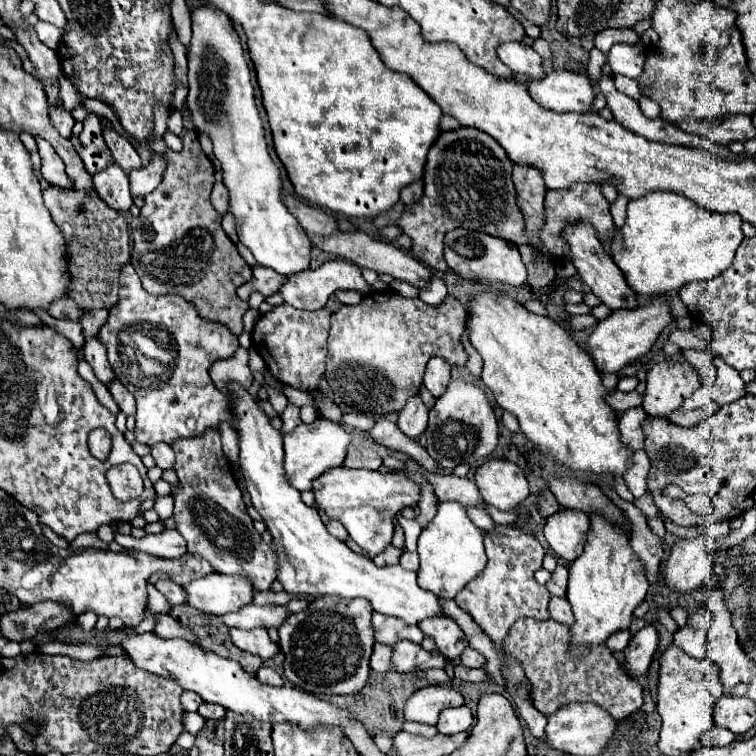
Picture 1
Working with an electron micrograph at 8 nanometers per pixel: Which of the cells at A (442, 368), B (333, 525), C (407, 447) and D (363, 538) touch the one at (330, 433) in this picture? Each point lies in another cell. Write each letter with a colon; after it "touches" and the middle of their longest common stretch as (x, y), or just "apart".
A: apart
B: apart
C: apart
D: touches (324, 473)

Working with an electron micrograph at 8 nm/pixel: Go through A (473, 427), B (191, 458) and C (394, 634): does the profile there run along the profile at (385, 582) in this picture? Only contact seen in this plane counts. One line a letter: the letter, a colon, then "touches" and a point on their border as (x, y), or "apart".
A: apart
B: touches (276, 561)
C: touches (396, 617)

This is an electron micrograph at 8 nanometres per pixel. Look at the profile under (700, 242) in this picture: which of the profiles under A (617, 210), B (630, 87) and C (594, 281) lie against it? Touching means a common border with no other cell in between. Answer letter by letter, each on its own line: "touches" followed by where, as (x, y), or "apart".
A: touches (626, 216)
B: apart
C: touches (623, 275)

